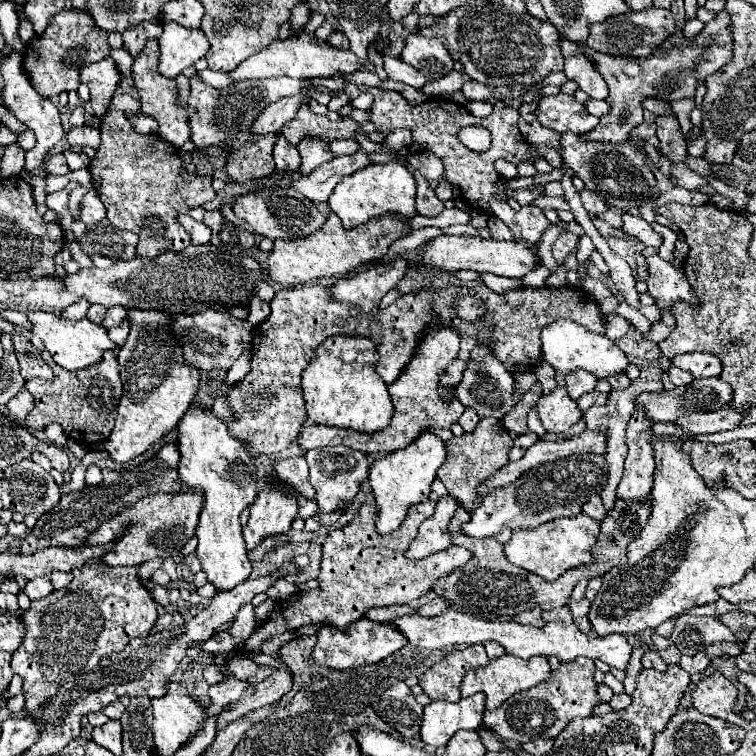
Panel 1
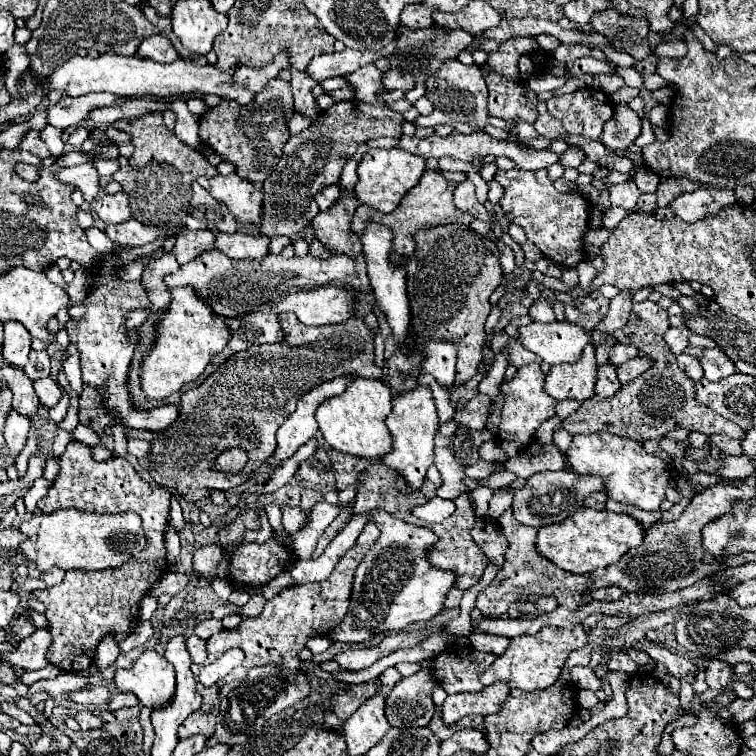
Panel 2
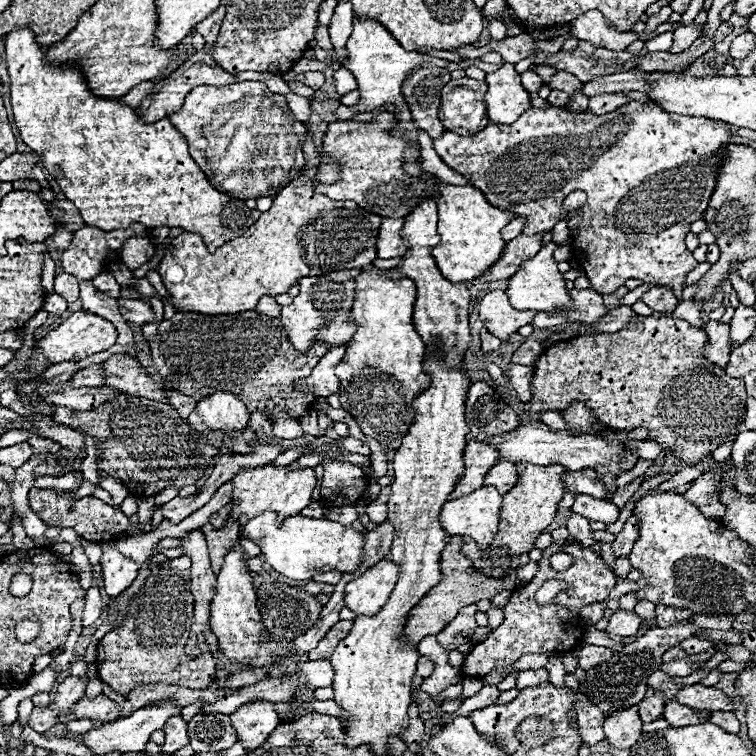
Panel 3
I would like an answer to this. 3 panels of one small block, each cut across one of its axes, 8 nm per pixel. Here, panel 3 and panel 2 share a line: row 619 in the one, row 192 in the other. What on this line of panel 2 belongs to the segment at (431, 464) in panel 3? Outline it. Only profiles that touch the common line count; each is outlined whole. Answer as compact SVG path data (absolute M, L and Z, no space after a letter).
M402 148L392 150L368 150L362 156L362 162L358 166L358 184L356 184L356 198L362 204L368 204L380 212L392 212L400 200L406 196L408 190L412 190L420 176L424 174L424 158L418 158L416 154L410 154Z

